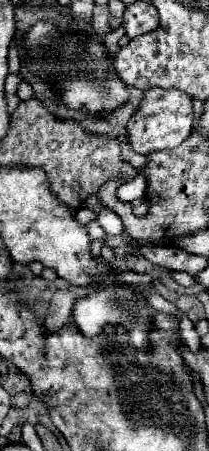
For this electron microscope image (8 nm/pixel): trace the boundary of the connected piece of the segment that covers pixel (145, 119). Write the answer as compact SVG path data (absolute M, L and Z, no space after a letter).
M147 90L143 94L141 104L137 106L135 114L127 122L127 136L135 152L149 154L163 148L175 148L179 146L191 132L193 126L193 104L187 94L181 90Z

